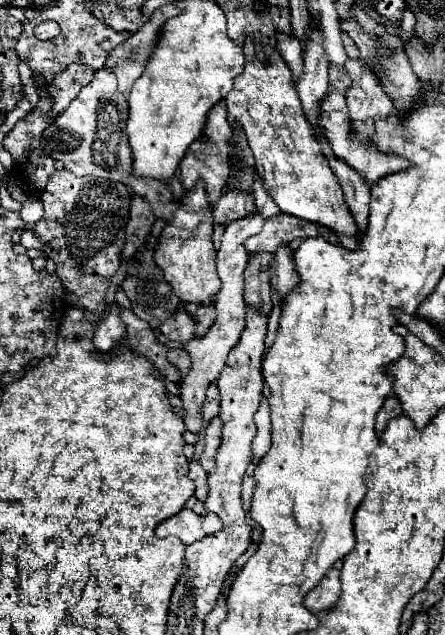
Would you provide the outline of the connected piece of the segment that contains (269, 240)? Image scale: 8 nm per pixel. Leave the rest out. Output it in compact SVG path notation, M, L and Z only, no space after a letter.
M281 213L277 217L267 219L261 233L249 237L243 245L245 245L247 255L255 255L261 251L275 253L281 245L287 245L293 239L307 239L307 237L317 237L317 235L323 239L329 239L331 243L337 243L337 237L331 235L331 231L317 227L315 223L299 221L297 217Z

